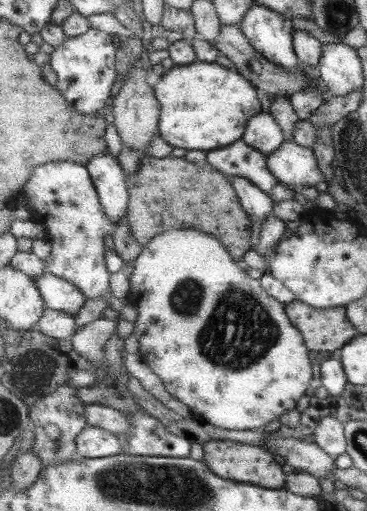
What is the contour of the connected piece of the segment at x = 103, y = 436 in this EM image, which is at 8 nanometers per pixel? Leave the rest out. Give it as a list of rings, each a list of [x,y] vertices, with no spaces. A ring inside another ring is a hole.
[[[89,425],[77,437],[77,455],[85,458],[103,458],[121,454],[124,447],[119,438],[103,427]]]

